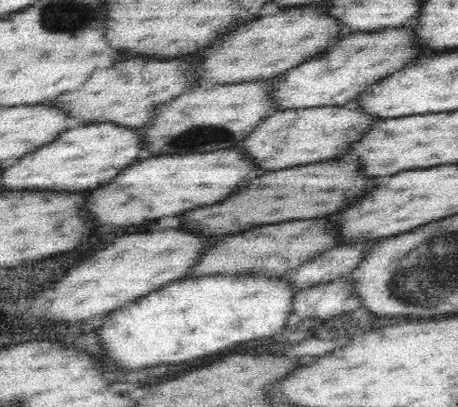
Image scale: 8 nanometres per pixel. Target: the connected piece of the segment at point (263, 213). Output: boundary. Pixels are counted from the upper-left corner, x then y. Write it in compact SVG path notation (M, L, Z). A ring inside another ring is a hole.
M344 160L278 170L260 176L258 180L250 182L238 194L230 196L220 204L198 208L184 214L184 228L204 232L210 236L222 236L222 232L242 232L250 226L328 216L362 198L368 190L372 190L374 184L376 180L364 176L356 162Z

